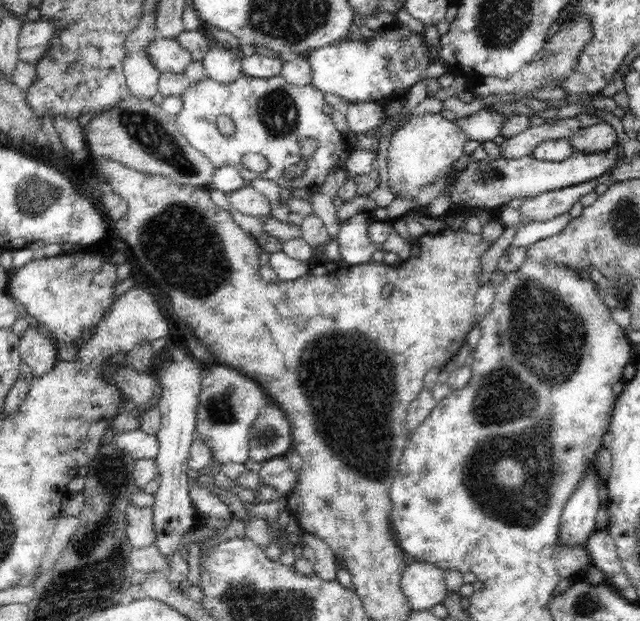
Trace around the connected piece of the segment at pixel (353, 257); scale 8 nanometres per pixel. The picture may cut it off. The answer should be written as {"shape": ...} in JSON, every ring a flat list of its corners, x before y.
{"shape":[[361,211,344,221,336,239,345,265,363,265,372,261,377,249,367,229,373,220,371,212]]}

